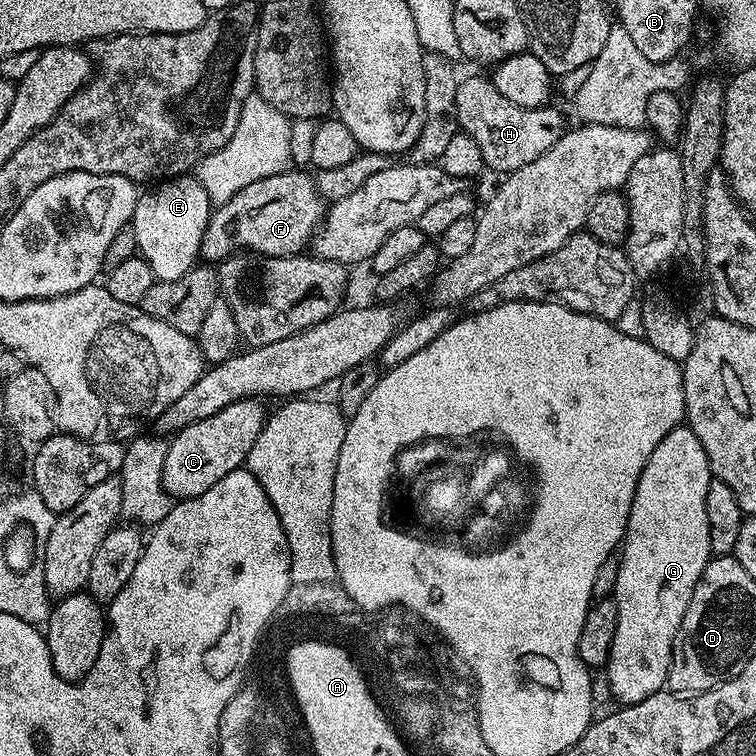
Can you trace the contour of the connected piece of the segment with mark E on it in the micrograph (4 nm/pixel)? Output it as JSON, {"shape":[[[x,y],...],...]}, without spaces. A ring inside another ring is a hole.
{"shape":[[[185,174],[157,183],[148,193],[136,201],[136,209],[130,221],[139,255],[150,262],[157,280],[182,278],[190,269],[197,267],[201,259],[200,247],[206,234],[208,219],[214,205],[195,175]]]}

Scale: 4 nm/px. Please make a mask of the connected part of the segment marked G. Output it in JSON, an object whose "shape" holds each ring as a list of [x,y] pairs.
{"shape":[[[687,426],[670,430],[666,438],[654,446],[654,454],[650,454],[646,466],[642,466],[642,478],[638,478],[638,490],[634,490],[624,542],[618,552],[620,565],[614,593],[618,626],[606,665],[608,688],[620,699],[621,705],[642,702],[667,685],[674,638],[682,626],[694,586],[698,586],[702,570],[706,570],[713,557],[710,522],[706,522],[706,490],[713,478],[702,442],[698,442]]]}

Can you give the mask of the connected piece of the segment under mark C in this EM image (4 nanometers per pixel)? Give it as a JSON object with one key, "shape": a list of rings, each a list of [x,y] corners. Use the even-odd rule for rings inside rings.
{"shape":[[[256,398],[234,402],[226,406],[226,410],[218,410],[218,414],[180,429],[168,440],[162,480],[172,497],[182,501],[206,494],[214,482],[222,482],[226,474],[247,461],[258,434],[264,428],[266,411],[260,403]]]}

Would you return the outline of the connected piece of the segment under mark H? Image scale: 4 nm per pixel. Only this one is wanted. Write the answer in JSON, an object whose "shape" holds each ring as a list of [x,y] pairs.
{"shape":[[[487,75],[468,76],[465,80],[463,77],[456,86],[456,122],[459,131],[465,132],[467,136],[474,138],[474,142],[478,142],[478,150],[482,150],[485,169],[493,168],[496,172],[502,172],[501,174],[512,173],[522,166],[530,166],[534,158],[542,158],[542,154],[546,154],[546,150],[550,150],[550,146],[554,146],[554,142],[558,142],[558,138],[564,135],[566,131],[564,116],[558,109],[552,107],[517,106],[504,95],[498,94],[498,90],[494,90]]]}

